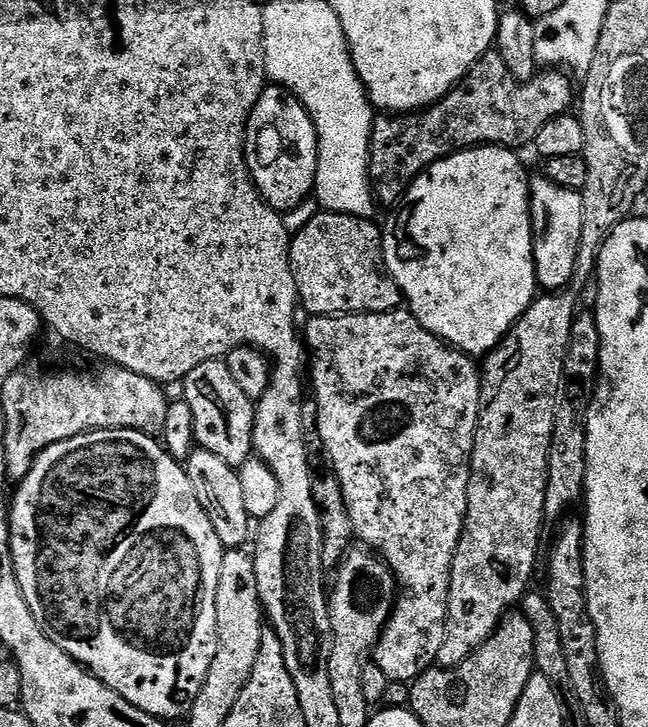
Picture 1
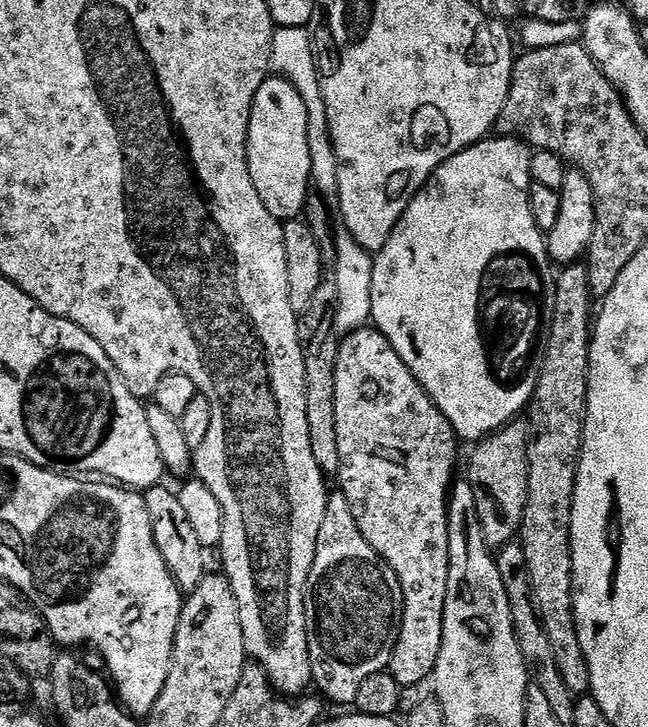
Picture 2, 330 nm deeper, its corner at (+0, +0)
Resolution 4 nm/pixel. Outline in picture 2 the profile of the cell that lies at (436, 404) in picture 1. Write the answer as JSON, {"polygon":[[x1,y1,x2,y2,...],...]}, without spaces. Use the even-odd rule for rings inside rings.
{"polygon":[[365,326,363,328,359,328,356,332,347,333,347,335,345,335,341,340,344,341,341,342,340,348,337,347,335,349,336,381,334,382,334,394,336,395,336,401,334,402,334,418,336,419,336,425,338,426,338,458,340,459,340,474,338,477,338,483,340,484,338,484,338,488,339,491,343,492,346,502,350,502,350,510,354,514,354,522,358,522,358,530,364,535,366,542,370,542,370,546,382,559,384,559,384,563,392,569,392,573,396,575,396,580,400,584,400,593,404,595,404,613,402,614,402,620,400,622,400,637,396,639,396,645,392,651,392,657,388,663,387,671,392,673,392,677,400,683,401,688,415,688,423,685,423,680,427,681,429,677,431,677,432,671,436,668,438,654,440,653,440,647,442,646,442,622,444,621,444,603,446,602,446,578,448,577,448,566,450,564,450,546,448,545,448,498,450,495,450,489,454,483,454,475,452,476,452,471,456,468,456,444,458,445,458,437,455,430,450,426,450,422,438,410,435,402,428,397,424,387,416,381,412,374,410,374,410,370,406,364,398,358,398,354,394,348,390,346,390,342,381,334,381,332,377,332,375,327]]}

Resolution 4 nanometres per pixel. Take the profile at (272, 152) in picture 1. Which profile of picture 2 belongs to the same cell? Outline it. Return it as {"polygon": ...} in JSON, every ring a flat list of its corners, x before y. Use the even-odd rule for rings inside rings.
{"polygon":[[275,74,262,82,254,98,248,131,248,169,258,198,262,198,274,218,283,222,297,219,303,213,312,184,306,106,290,81]]}

